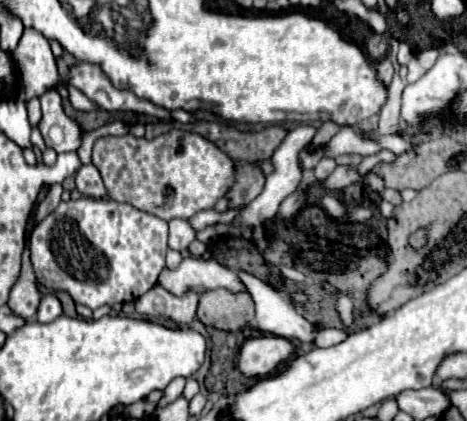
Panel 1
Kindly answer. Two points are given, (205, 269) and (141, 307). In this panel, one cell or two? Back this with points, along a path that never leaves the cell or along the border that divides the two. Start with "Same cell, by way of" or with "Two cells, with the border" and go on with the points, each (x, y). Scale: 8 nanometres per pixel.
Two cells, with the border (157, 285), (162, 286), (164, 290), (167, 290), (168, 292), (170, 292), (170, 294), (174, 294), (174, 296), (181, 296), (189, 291), (201, 293)

